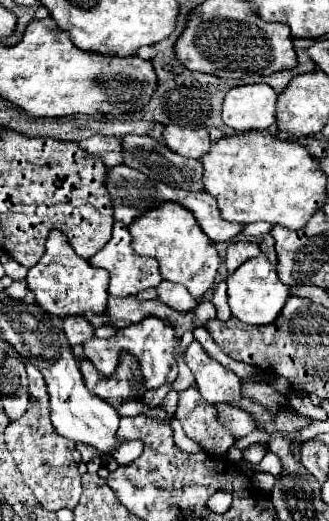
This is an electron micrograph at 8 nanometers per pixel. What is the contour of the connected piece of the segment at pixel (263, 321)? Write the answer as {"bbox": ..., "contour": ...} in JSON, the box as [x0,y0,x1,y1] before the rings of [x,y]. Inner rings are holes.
{"bbox":[226,255,290,325],"contour":[[[266,255],[254,257],[246,261],[246,265],[240,265],[232,275],[226,279],[228,283],[228,303],[232,309],[232,315],[248,325],[270,325],[276,321],[278,313],[282,311],[286,299],[290,297],[290,291],[286,285],[280,283],[274,265],[266,259]]]}

